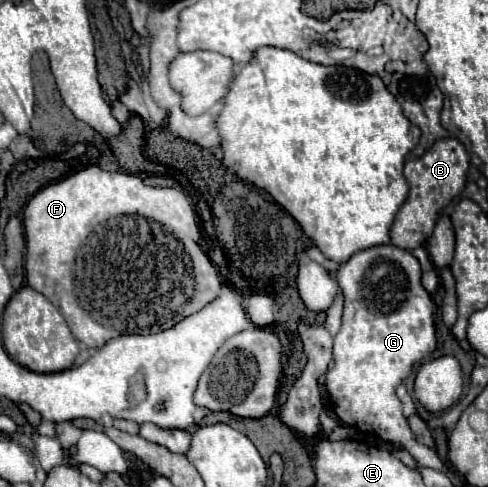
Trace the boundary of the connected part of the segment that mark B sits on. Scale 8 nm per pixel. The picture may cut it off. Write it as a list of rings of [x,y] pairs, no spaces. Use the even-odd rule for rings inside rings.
[[[442,138],[422,158],[406,162],[404,176],[410,184],[410,192],[390,228],[392,246],[412,252],[414,248],[426,244],[426,240],[432,236],[440,210],[462,194],[468,178],[468,166],[470,166],[468,154],[456,138]]]

